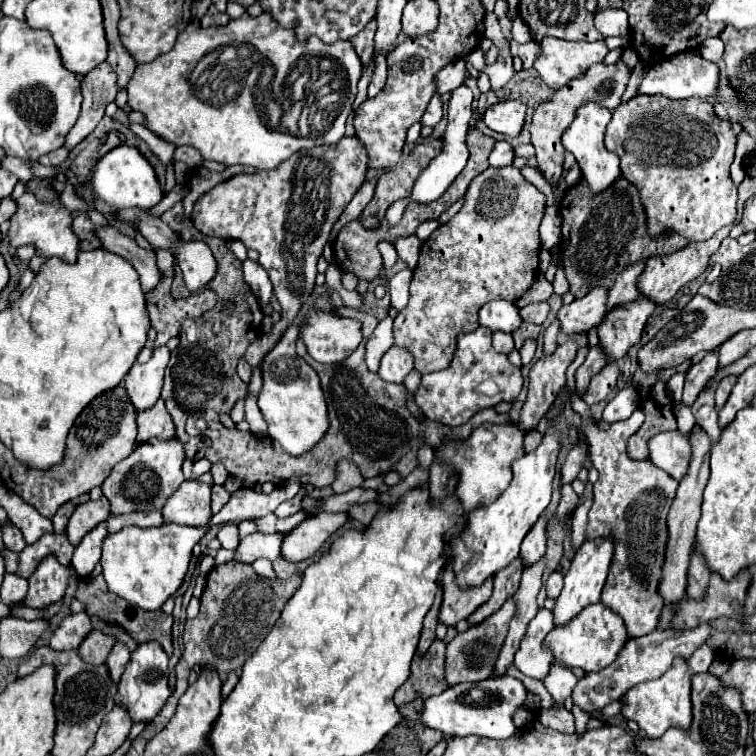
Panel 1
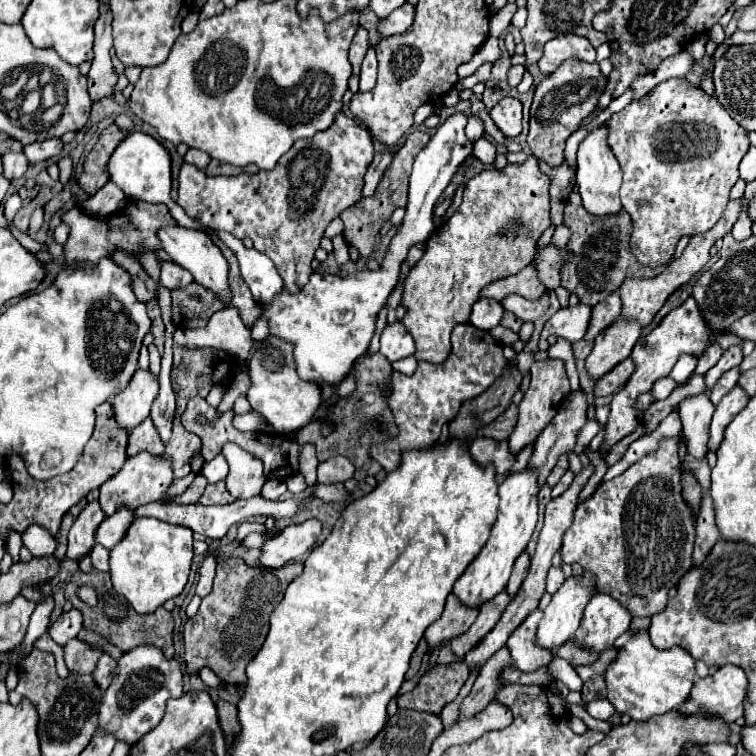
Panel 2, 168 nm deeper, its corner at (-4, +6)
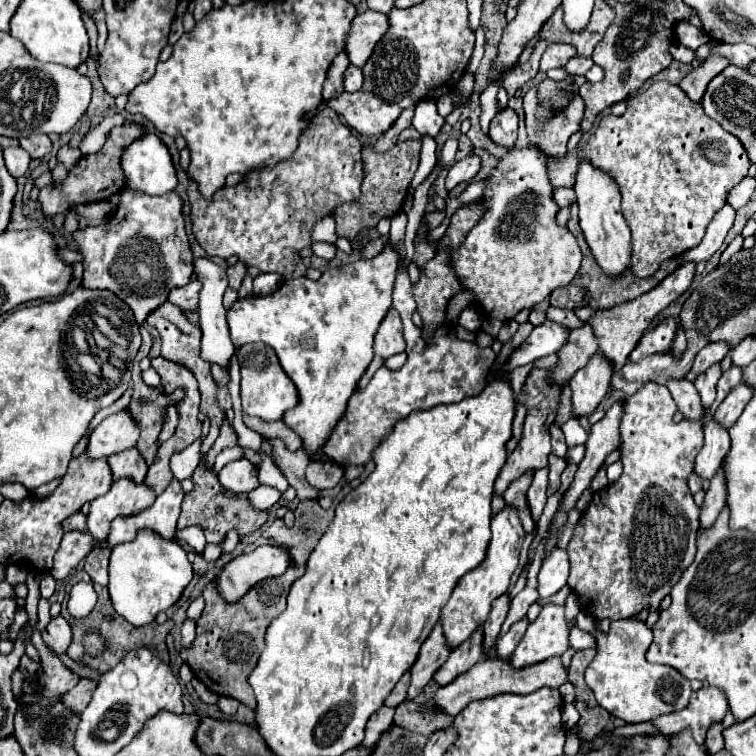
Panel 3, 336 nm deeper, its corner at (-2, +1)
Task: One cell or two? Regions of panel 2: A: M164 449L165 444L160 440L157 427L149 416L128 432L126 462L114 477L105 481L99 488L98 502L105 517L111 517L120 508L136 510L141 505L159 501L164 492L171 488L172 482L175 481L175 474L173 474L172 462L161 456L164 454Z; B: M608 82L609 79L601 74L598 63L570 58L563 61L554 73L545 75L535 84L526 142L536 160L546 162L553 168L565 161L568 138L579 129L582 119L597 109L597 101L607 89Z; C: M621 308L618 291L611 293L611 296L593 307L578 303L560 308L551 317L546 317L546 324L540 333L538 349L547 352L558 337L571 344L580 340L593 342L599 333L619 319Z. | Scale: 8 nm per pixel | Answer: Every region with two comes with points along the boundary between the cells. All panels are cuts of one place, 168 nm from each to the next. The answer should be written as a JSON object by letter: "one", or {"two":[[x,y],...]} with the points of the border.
{"A":{"two":[[160,456],[141,451],[127,458]]},"B":"one","C":{"two":[[591,307],[590,319],[582,337],[583,339]]}}

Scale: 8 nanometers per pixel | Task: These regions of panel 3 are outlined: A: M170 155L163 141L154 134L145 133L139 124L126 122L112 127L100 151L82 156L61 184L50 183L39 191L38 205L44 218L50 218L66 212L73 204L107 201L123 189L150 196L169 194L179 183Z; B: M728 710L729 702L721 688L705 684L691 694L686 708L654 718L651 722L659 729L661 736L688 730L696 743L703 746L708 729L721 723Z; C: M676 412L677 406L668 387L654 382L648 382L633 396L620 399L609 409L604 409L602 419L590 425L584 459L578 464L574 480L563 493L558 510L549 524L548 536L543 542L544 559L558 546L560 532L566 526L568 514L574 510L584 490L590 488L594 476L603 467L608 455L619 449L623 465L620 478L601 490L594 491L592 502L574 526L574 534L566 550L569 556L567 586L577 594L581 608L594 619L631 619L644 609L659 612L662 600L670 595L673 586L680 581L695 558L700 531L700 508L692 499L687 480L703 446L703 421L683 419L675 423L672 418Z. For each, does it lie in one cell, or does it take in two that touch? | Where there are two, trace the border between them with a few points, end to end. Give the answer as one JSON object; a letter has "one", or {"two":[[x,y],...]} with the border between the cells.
{"A":{"two":[[144,132],[122,151],[120,167],[124,176],[124,188]]},"B":"one","C":{"two":[[625,399],[623,401],[619,448]]}}

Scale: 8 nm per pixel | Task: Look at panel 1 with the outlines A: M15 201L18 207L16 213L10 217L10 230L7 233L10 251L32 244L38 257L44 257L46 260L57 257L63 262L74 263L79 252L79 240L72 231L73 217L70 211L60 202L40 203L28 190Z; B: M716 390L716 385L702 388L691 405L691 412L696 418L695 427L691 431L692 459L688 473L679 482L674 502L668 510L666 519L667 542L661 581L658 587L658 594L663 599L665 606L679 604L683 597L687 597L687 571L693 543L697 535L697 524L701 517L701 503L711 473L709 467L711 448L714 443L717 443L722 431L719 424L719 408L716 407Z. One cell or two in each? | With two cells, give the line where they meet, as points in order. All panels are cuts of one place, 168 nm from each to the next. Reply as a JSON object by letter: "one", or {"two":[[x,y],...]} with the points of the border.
{"A":"one","B":{"two":[[695,426],[698,425],[713,444]]}}

